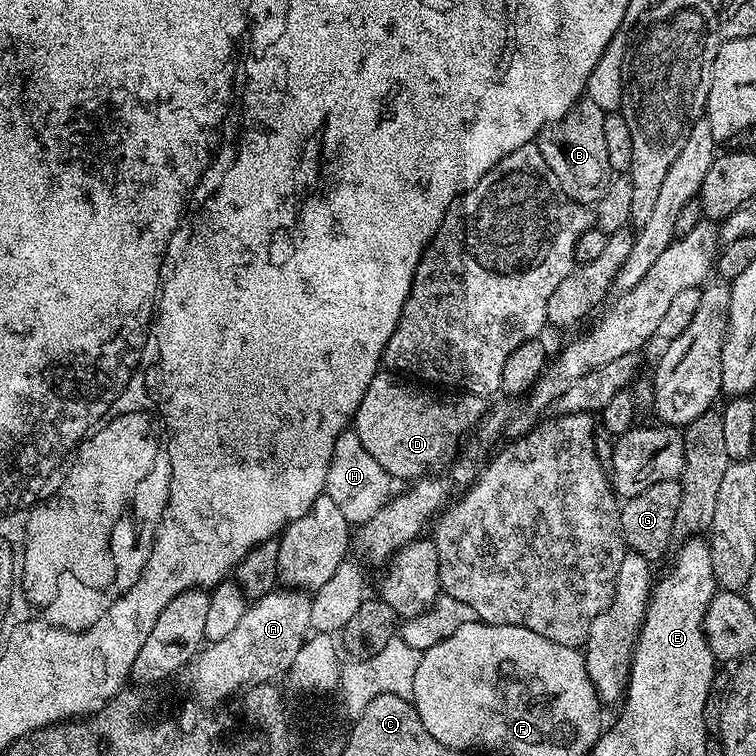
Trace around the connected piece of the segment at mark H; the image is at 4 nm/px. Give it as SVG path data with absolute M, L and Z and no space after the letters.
M355 430L344 431L334 442L334 454L326 474L324 491L342 509L349 526L370 522L370 518L374 518L374 514L378 514L378 510L382 510L382 506L386 506L386 502L392 499L392 484L394 485L393 477L382 470L378 462L374 462L374 457L366 451L366 446L362 446L362 438L358 438Z

